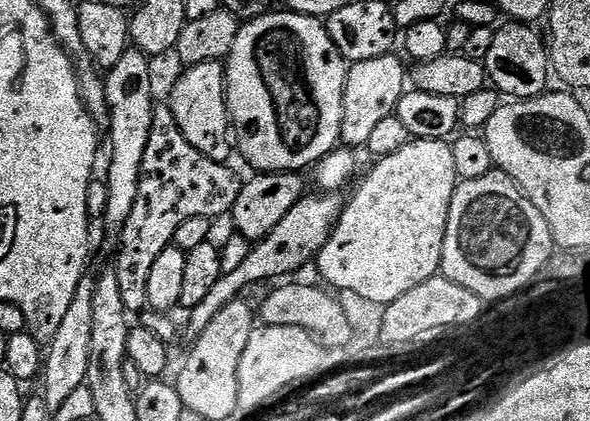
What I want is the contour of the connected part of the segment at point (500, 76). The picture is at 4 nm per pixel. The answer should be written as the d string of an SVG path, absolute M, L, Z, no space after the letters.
M514 20L500 25L495 30L493 44L485 59L485 74L500 95L508 94L511 100L526 100L538 98L548 89L549 78L549 46L541 35L535 31L536 27Z

